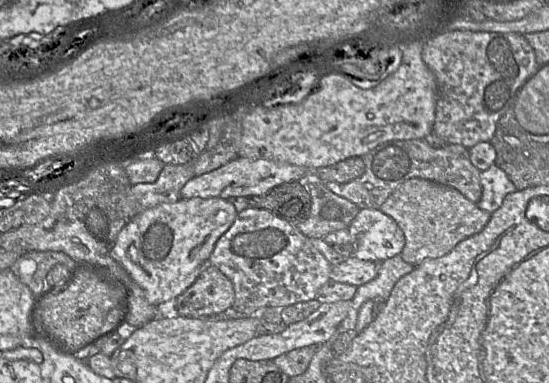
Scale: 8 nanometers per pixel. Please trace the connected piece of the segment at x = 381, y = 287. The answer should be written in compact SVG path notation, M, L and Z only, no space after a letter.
M400 254L378 262L376 277L356 288L355 295L351 299L349 312L339 324L340 333L355 329L359 309L365 301L386 301L395 284L404 275L410 273L414 267L413 264L404 261Z

